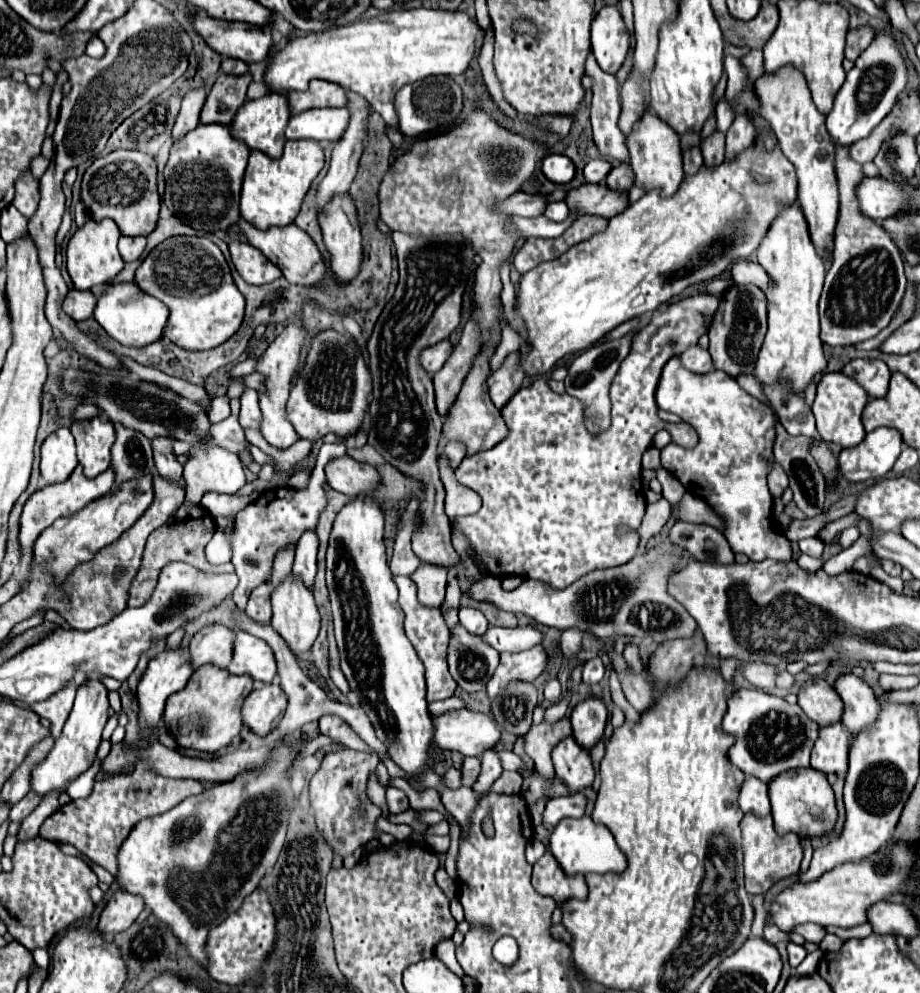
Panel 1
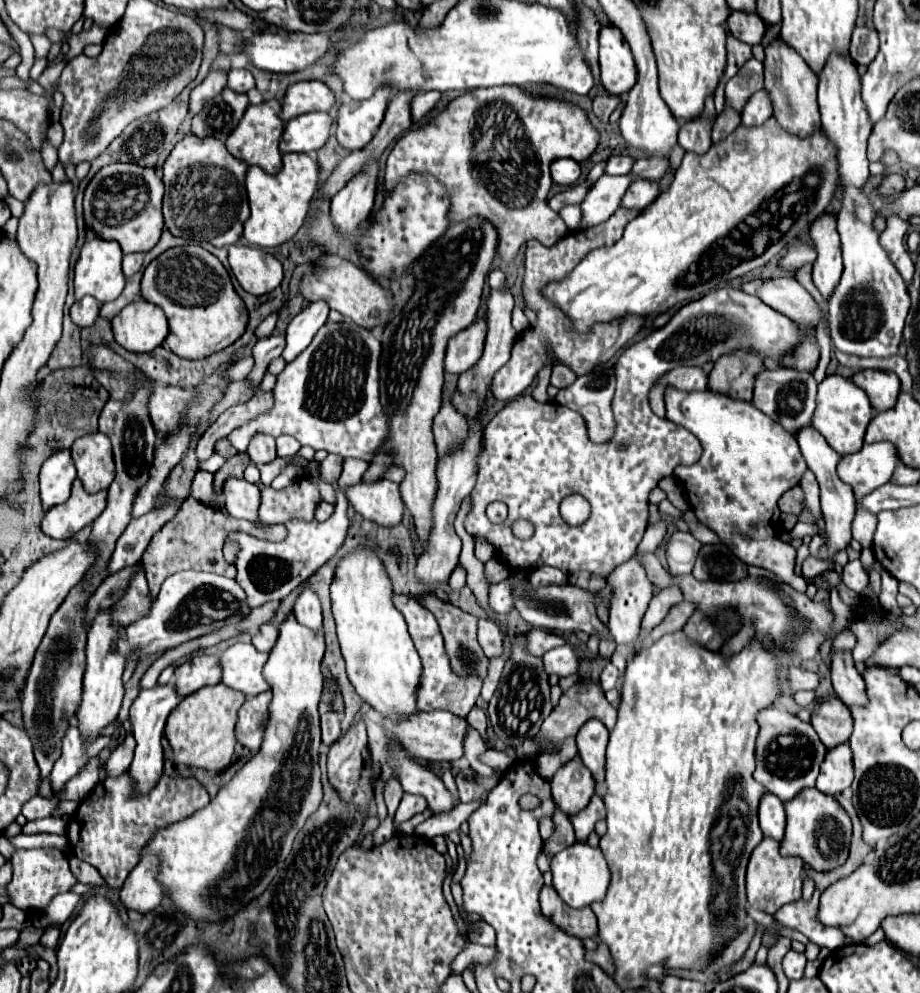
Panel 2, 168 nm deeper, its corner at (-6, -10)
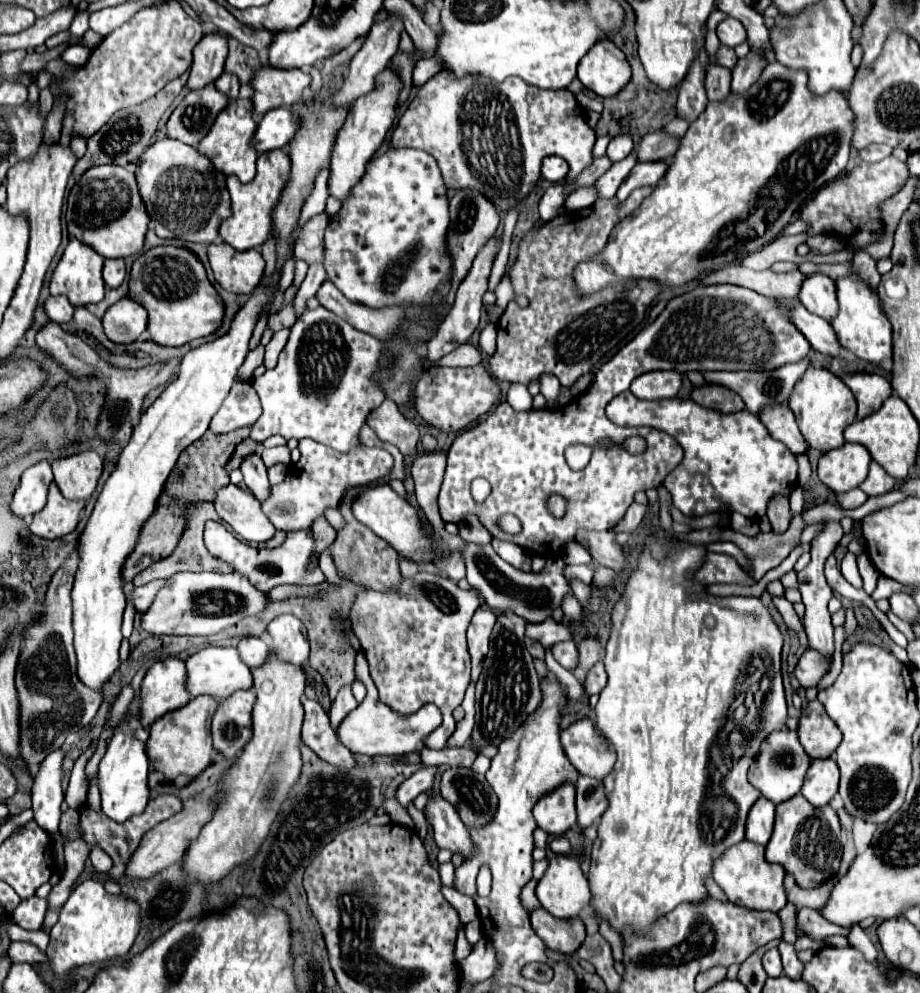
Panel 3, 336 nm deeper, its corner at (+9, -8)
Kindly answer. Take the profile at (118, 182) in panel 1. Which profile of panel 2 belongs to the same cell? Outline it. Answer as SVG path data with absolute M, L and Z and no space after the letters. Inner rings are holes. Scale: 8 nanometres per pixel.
M114 163L104 169L100 169L92 181L88 183L84 191L84 219L86 225L102 239L114 239L120 243L124 253L138 253L138 251L150 251L162 233L164 221L162 221L162 195L164 195L164 183L156 175L156 169L140 167L136 163Z

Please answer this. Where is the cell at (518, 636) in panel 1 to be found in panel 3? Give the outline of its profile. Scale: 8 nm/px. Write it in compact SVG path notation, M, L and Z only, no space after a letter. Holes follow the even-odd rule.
M553 617L541 621L541 623L529 623L527 625L527 637L533 637L537 641L541 641L541 645L551 647L557 645L561 641L569 641L571 639L571 629L565 623L555 621Z

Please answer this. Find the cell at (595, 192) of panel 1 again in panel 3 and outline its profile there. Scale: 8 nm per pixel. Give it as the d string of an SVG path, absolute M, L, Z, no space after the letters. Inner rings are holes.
M667 159L665 161L639 161L631 169L631 173L625 177L625 181L621 183L621 187L617 191L617 199L625 201L629 197L629 193L637 187L645 187L645 185L655 187L663 179L667 167L669 167Z

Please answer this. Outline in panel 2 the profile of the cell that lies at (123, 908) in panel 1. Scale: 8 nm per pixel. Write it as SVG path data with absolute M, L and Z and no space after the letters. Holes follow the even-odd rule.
M140 859L120 889L120 905L126 911L146 915L154 911L162 899L164 893L156 883L156 863L152 863L152 859Z

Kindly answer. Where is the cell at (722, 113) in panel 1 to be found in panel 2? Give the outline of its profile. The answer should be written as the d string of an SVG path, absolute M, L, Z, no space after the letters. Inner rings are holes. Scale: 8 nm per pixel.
M750 59L736 77L726 83L726 105L742 113L748 99L764 87L764 67L760 61Z

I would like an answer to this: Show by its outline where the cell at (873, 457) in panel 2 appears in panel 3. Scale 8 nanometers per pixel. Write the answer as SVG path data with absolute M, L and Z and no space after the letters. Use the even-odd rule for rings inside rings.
M845 443L833 451L821 455L817 465L819 479L835 493L845 493L855 489L865 481L869 471L871 455L859 443Z

